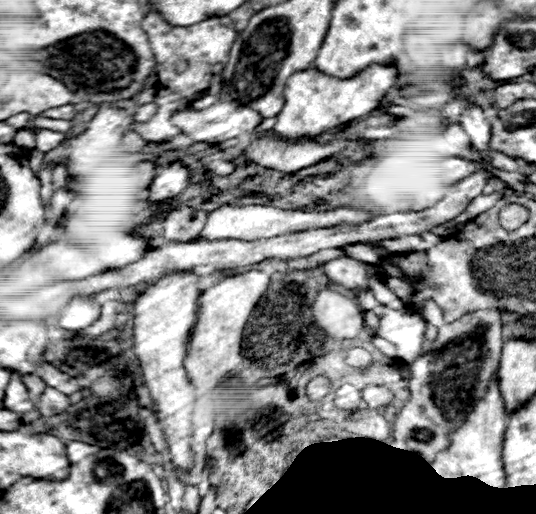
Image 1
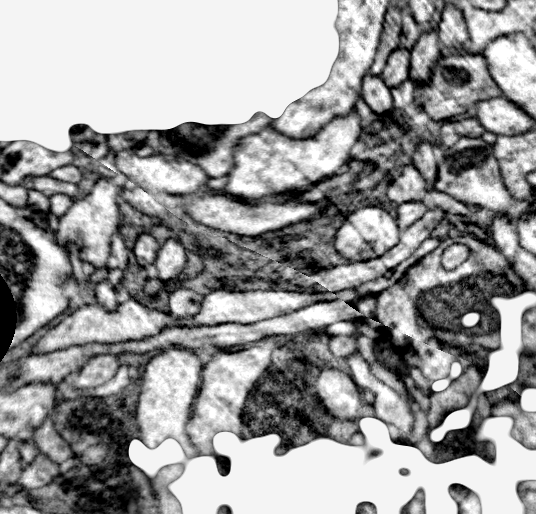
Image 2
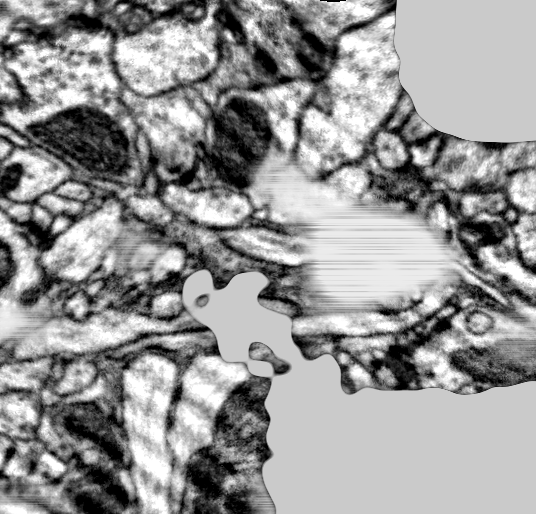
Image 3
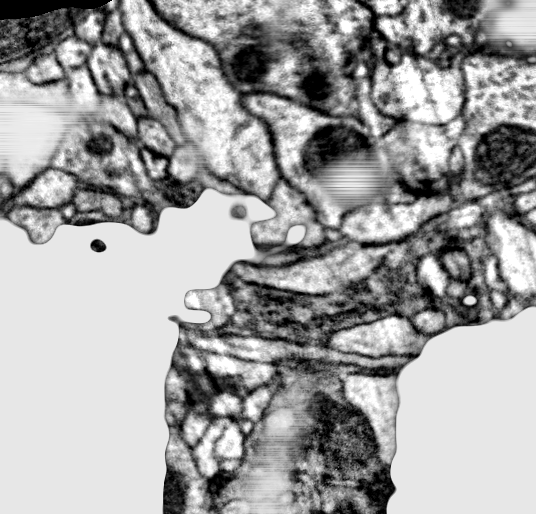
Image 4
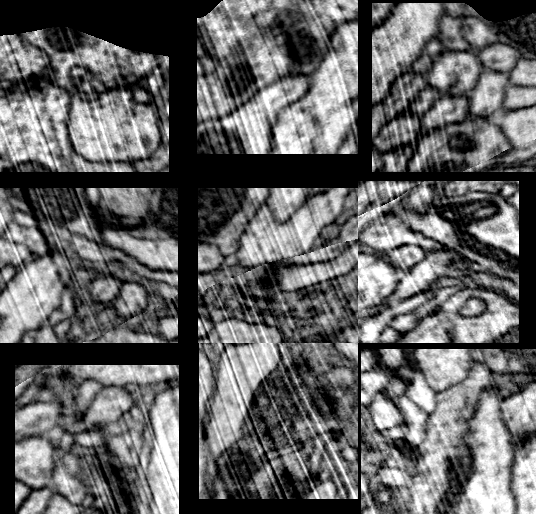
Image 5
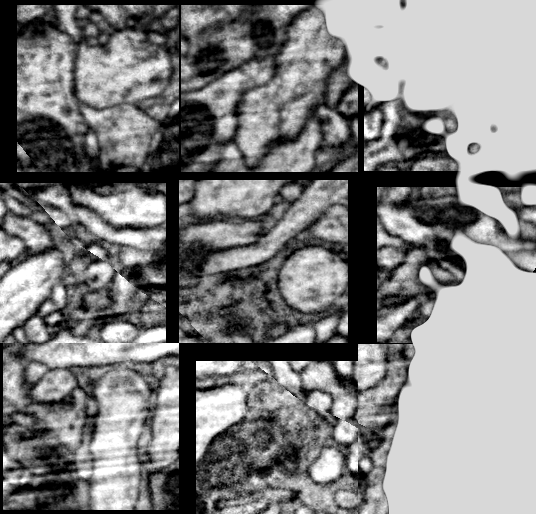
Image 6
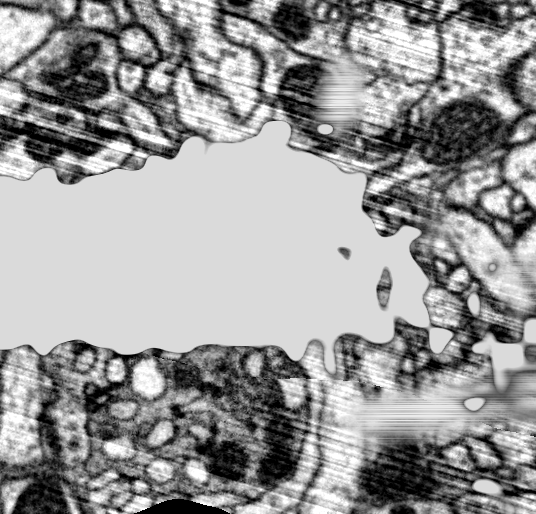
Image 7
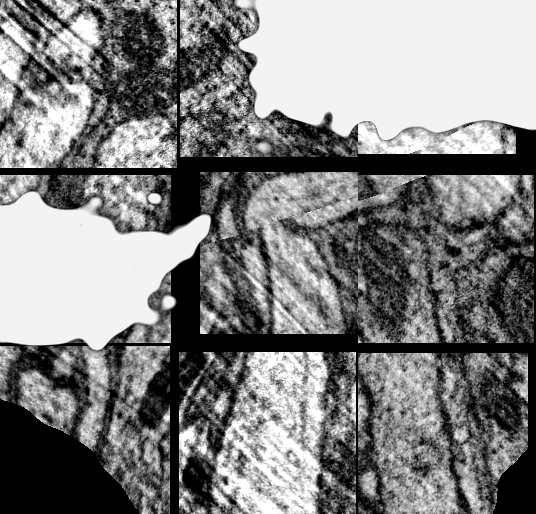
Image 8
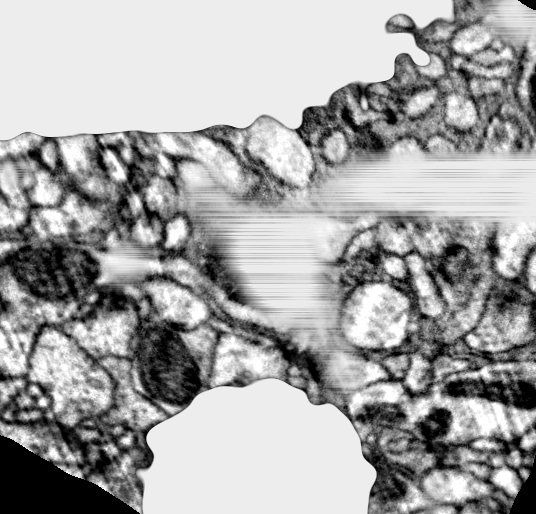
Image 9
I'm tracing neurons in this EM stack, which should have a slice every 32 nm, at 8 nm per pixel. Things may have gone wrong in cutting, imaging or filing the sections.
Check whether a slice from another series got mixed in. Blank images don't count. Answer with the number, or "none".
8

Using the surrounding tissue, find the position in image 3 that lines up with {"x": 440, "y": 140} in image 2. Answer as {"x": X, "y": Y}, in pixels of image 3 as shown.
{"x": 458, "y": 210}

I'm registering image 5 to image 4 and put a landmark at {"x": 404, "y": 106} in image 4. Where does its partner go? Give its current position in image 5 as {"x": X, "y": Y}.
{"x": 128, "y": 147}

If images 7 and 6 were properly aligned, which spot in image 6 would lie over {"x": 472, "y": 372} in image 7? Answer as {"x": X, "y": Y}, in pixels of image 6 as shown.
{"x": 28, "y": 404}

